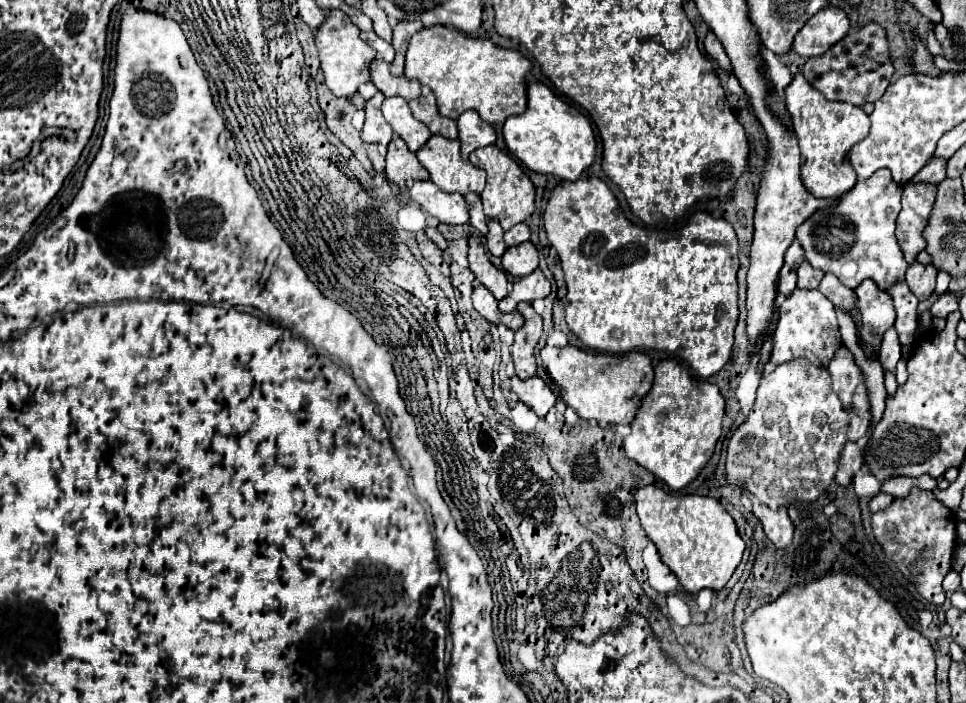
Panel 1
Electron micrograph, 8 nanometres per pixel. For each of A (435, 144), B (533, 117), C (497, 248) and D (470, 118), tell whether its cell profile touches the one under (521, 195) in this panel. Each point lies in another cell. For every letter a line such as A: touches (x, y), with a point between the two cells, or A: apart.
A: touches (483, 170)
B: touches (517, 160)
C: touches (499, 223)
D: touches (478, 148)

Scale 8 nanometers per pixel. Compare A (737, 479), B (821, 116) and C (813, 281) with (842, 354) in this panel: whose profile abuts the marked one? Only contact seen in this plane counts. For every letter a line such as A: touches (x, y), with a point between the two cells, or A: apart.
A: touches (841, 402)
B: apart
C: apart

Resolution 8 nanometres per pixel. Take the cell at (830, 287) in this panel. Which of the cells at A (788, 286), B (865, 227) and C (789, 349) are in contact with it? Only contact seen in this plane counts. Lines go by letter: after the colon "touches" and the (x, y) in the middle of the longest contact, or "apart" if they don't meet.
A: apart
B: touches (839, 280)
C: touches (826, 297)

